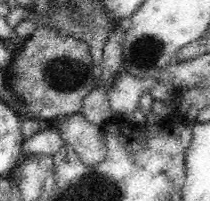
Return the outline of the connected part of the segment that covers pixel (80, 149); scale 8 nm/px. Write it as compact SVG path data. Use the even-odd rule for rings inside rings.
M80 111L60 118L56 130L86 166L96 166L104 160L107 153L103 138L104 128L88 122Z

